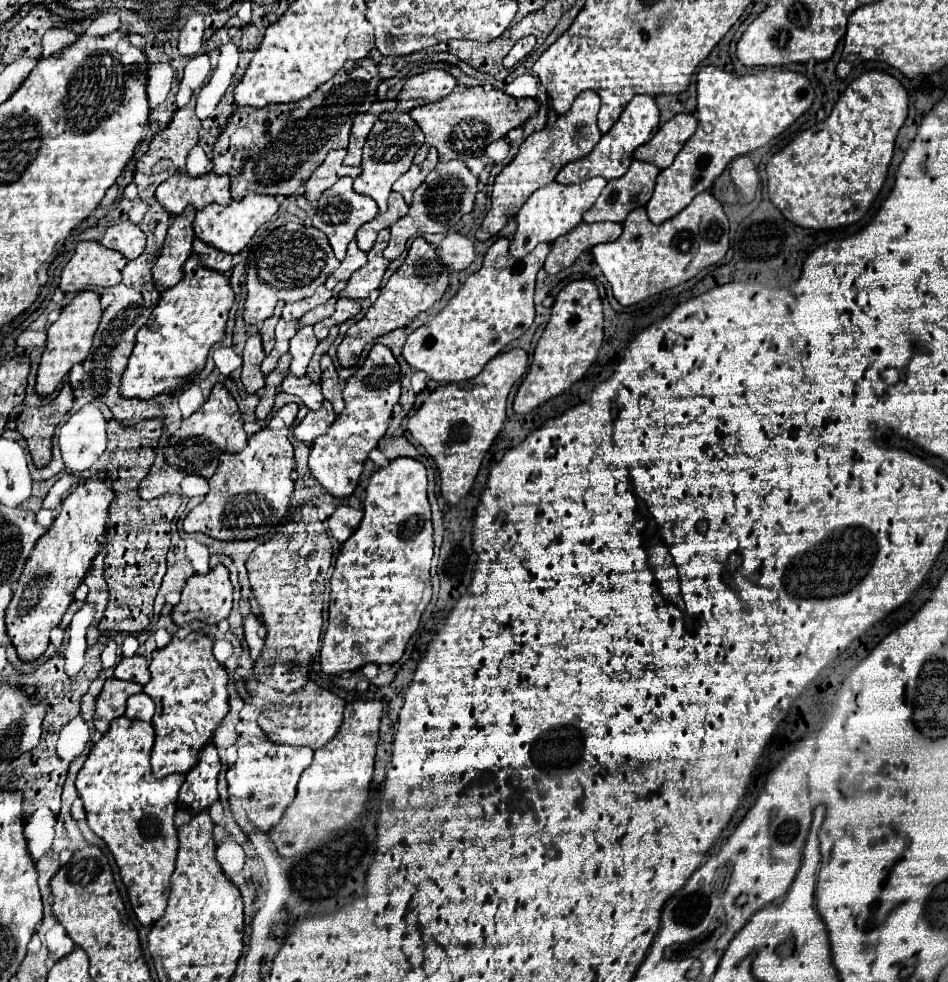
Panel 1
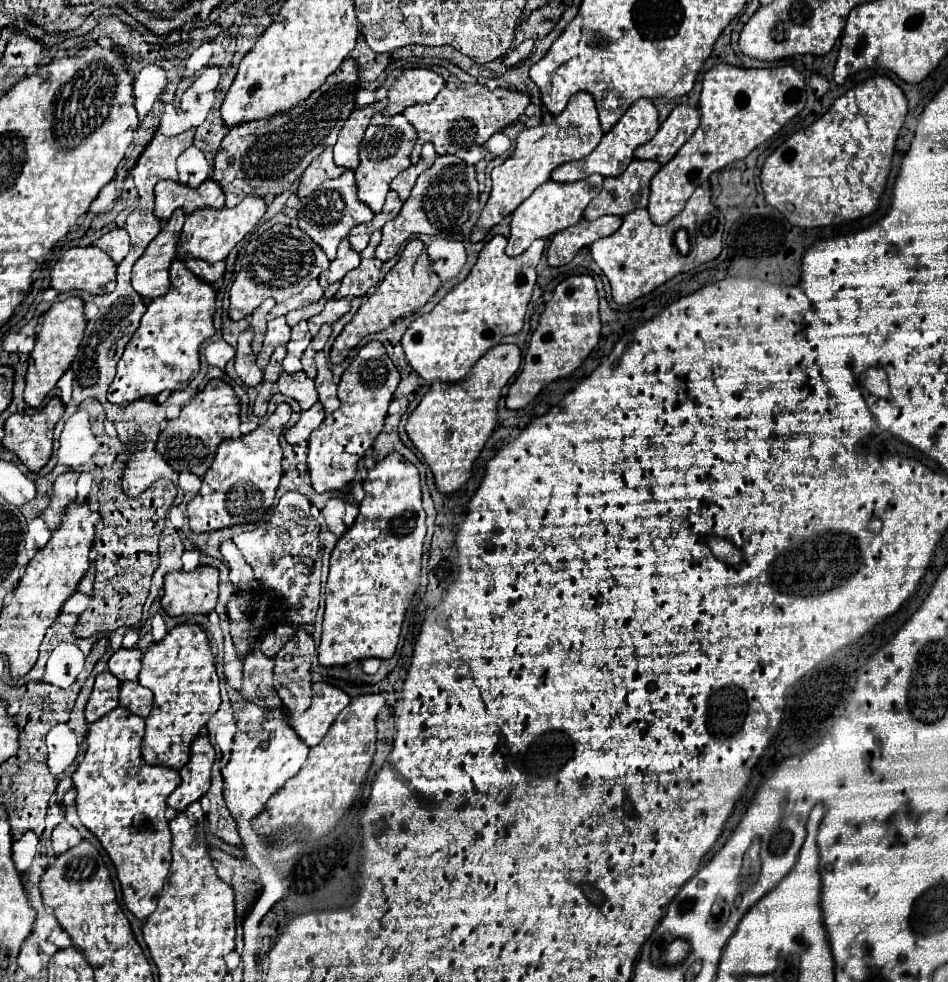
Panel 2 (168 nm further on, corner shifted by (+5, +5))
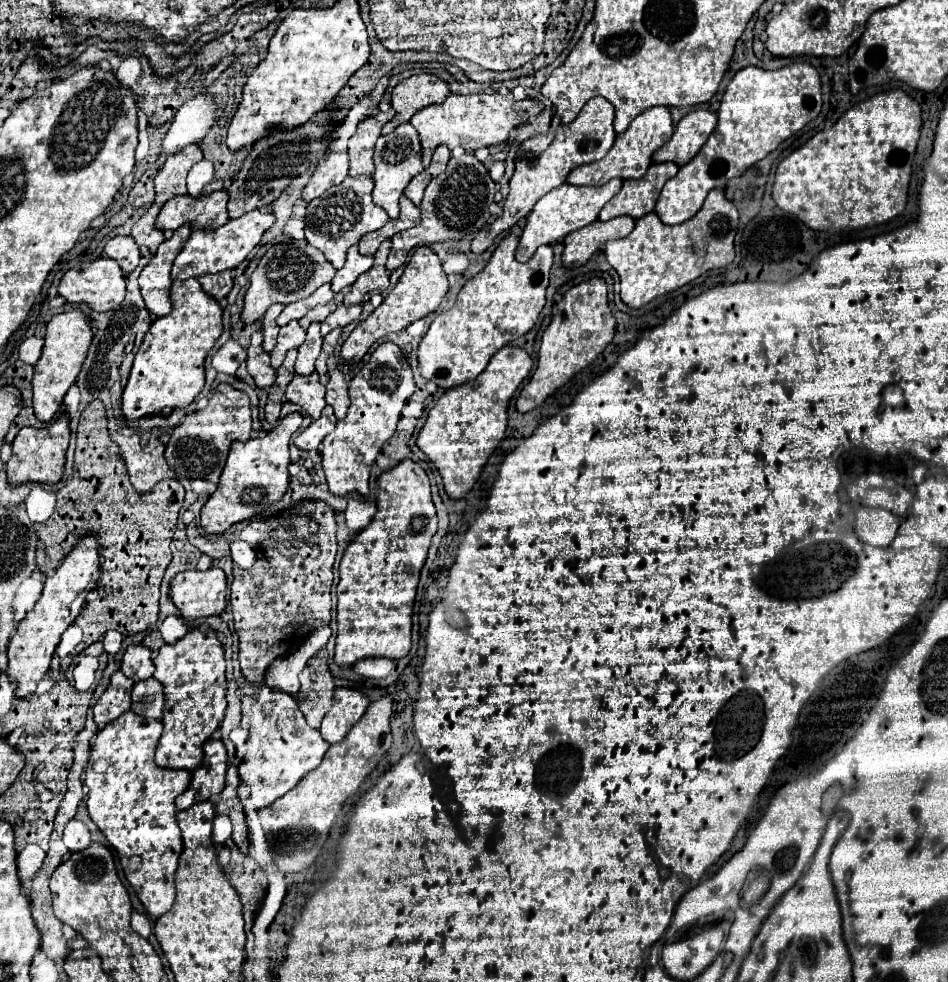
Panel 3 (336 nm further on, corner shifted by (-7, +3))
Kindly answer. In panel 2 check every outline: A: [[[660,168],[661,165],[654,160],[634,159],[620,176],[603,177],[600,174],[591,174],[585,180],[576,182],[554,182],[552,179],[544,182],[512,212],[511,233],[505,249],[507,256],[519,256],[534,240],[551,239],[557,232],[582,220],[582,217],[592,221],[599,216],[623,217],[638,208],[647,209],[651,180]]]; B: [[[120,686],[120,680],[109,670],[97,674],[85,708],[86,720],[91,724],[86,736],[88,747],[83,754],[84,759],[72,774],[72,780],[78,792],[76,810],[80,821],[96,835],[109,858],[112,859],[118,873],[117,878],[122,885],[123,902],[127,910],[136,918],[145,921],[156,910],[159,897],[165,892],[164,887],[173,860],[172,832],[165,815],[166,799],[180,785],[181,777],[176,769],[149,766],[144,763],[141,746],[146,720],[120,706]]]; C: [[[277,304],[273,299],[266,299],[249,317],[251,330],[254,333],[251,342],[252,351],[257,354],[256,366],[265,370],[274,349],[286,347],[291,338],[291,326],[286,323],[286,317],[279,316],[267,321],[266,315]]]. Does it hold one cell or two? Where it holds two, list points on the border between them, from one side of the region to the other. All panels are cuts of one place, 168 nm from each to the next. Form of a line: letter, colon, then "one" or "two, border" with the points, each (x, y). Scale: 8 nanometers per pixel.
A: two, border (605, 177), (602, 180), (602, 187), (599, 192), (584, 208), (583, 216)
B: two, border (119, 706), (108, 711), (91, 724)
C: two, border (267, 321), (262, 346), (258, 354)

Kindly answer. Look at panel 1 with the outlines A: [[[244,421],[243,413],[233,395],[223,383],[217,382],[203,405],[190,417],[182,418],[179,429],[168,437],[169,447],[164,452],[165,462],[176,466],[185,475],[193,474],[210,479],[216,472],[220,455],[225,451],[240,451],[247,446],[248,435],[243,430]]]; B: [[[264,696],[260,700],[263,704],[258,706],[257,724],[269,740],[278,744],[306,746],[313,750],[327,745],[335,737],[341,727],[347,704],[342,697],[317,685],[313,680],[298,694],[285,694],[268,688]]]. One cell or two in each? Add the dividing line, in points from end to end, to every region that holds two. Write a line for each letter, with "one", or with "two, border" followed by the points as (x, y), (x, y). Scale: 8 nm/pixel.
A: one
B: one

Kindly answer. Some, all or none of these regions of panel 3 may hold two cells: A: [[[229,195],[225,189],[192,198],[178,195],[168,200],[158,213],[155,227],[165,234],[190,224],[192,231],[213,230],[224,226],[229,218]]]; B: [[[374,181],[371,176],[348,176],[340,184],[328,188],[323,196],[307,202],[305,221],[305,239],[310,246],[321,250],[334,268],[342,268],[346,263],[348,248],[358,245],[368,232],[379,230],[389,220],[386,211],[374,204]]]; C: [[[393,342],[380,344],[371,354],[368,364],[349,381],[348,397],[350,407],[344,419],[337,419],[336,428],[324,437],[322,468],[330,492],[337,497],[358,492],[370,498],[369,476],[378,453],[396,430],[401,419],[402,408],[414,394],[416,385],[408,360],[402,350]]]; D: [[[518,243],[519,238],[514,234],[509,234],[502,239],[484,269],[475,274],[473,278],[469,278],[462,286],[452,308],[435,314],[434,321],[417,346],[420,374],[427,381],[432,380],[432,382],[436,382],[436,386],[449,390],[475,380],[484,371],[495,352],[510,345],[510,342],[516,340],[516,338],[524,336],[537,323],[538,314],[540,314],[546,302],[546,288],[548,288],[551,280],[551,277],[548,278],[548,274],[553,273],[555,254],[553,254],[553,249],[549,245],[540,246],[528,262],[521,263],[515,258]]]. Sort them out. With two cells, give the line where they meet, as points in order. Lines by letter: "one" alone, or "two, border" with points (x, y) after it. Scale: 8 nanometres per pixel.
A: one
B: one
C: one
D: one

